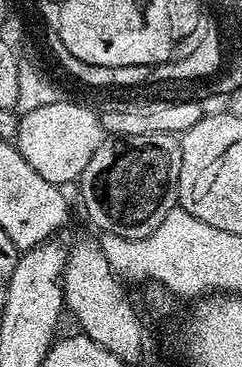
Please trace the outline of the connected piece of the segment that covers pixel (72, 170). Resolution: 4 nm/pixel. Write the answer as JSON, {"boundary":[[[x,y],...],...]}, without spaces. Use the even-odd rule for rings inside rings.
{"boundary":[[[62,101],[46,105],[22,114],[17,121],[17,152],[31,169],[35,169],[35,173],[39,173],[39,177],[47,177],[47,181],[58,185],[80,180],[83,169],[87,169],[87,161],[95,157],[95,149],[99,149],[102,142],[98,112],[88,111],[77,103]]]}

